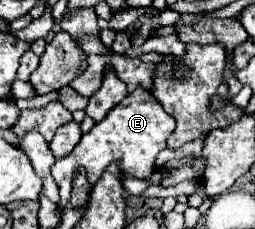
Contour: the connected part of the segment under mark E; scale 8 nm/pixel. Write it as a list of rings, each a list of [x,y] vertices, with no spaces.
[[[135,87],[135,91],[131,91],[119,105],[115,105],[103,121],[95,123],[93,129],[81,137],[81,141],[69,155],[55,159],[51,173],[55,177],[55,183],[59,185],[61,207],[65,207],[69,201],[73,173],[77,167],[85,167],[89,183],[95,185],[111,161],[123,159],[125,175],[147,179],[153,173],[155,157],[161,149],[165,149],[165,141],[171,135],[171,131],[173,131],[173,117],[163,111],[163,107],[151,97],[147,89]]]

